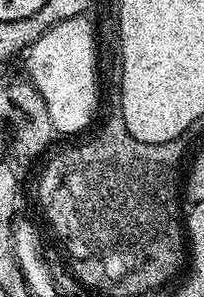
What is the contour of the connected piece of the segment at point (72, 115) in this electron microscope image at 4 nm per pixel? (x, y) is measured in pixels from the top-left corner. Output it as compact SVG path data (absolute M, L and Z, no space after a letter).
M89 16L64 19L64 23L56 23L25 54L25 76L40 91L44 103L48 107L48 115L52 115L52 123L59 134L78 133L90 125L94 112L98 109L98 73L94 68L98 65L98 53L94 50L94 25Z

